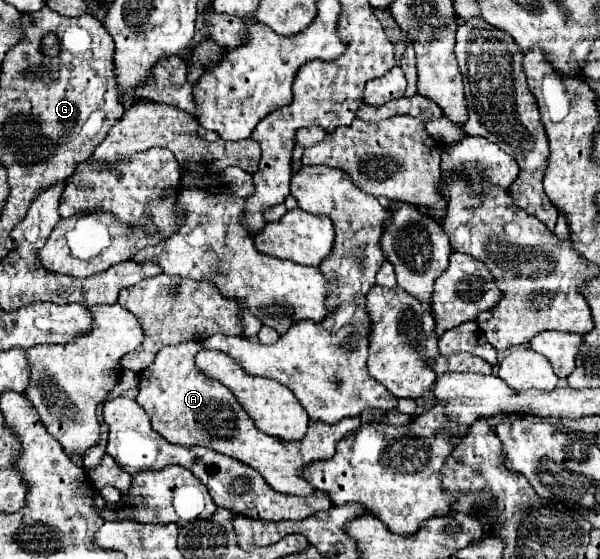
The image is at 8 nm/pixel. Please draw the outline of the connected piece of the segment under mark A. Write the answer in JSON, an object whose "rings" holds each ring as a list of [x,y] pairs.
{"rings":[[[181,343],[181,345],[169,345],[163,347],[157,357],[155,363],[151,367],[147,367],[145,371],[139,373],[139,395],[137,395],[137,403],[145,409],[145,413],[151,419],[151,427],[169,443],[173,445],[185,445],[185,447],[193,447],[193,445],[205,445],[217,453],[229,455],[249,467],[253,467],[275,491],[283,493],[283,495],[313,495],[315,489],[299,475],[301,467],[317,461],[317,459],[329,459],[335,453],[335,445],[339,443],[339,439],[347,437],[349,433],[353,433],[361,421],[359,419],[343,419],[341,423],[329,425],[329,423],[321,423],[321,421],[309,421],[309,429],[307,435],[301,441],[281,441],[277,437],[269,437],[263,431],[259,431],[251,417],[245,413],[245,409],[239,405],[239,401],[233,397],[233,393],[221,385],[219,381],[213,381],[211,377],[203,375],[197,365],[195,365],[195,355],[201,351],[201,343]]]}

